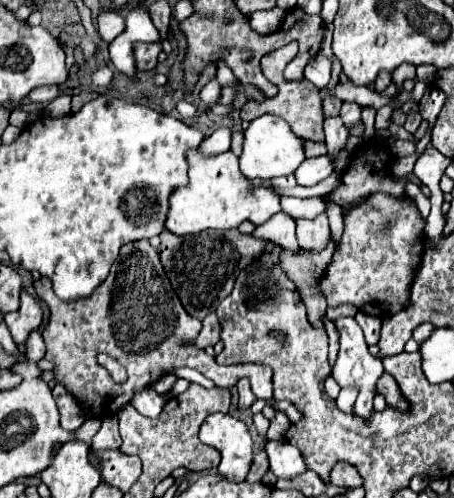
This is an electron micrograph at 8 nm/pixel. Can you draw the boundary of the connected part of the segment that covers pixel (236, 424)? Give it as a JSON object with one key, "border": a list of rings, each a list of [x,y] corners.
{"border":[[[211,413],[201,425],[199,439],[219,449],[219,473],[227,481],[245,481],[253,461],[253,441],[243,421],[229,413]]]}

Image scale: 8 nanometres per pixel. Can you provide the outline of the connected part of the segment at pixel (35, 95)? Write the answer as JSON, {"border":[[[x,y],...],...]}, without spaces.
{"border":[[[45,85],[45,87],[33,89],[27,97],[29,97],[33,103],[43,103],[43,105],[47,105],[47,103],[53,101],[57,95],[59,95],[59,87],[55,87],[55,85]]]}

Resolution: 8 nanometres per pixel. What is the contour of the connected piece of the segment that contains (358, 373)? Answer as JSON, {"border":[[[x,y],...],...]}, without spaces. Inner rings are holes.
{"border":[[[341,317],[341,319],[335,321],[335,325],[339,329],[339,355],[337,355],[337,361],[333,365],[333,379],[343,389],[347,389],[347,387],[359,389],[359,395],[357,395],[357,401],[355,401],[355,411],[373,411],[375,383],[377,383],[377,379],[381,377],[381,373],[385,369],[383,369],[381,361],[367,351],[363,331],[361,331],[361,327],[357,325],[357,321],[353,317]]]}

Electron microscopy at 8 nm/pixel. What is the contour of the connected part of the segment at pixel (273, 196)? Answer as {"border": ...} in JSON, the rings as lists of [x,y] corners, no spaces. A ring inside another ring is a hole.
{"border":[[[191,149],[187,161],[189,161],[189,185],[177,189],[169,199],[171,207],[165,227],[171,233],[189,235],[205,229],[225,231],[231,227],[239,227],[243,219],[261,225],[267,221],[267,217],[281,211],[279,193],[275,193],[269,185],[253,187],[239,171],[239,159],[231,151],[213,157],[201,157],[197,149]]]}

